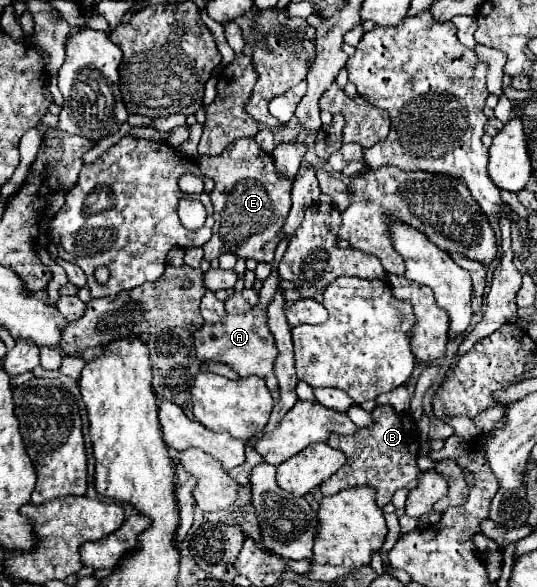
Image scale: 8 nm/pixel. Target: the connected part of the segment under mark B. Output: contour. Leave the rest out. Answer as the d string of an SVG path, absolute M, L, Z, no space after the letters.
M391 405L375 407L371 411L373 425L357 429L351 437L335 435L329 439L329 445L335 449L341 449L347 455L347 463L327 481L319 485L323 495L333 495L345 487L355 485L371 485L377 489L377 505L383 507L391 501L393 493L397 489L415 489L417 487L417 475L421 469L417 467L417 455L419 455L419 435L415 429L415 423L411 417L397 413Z

